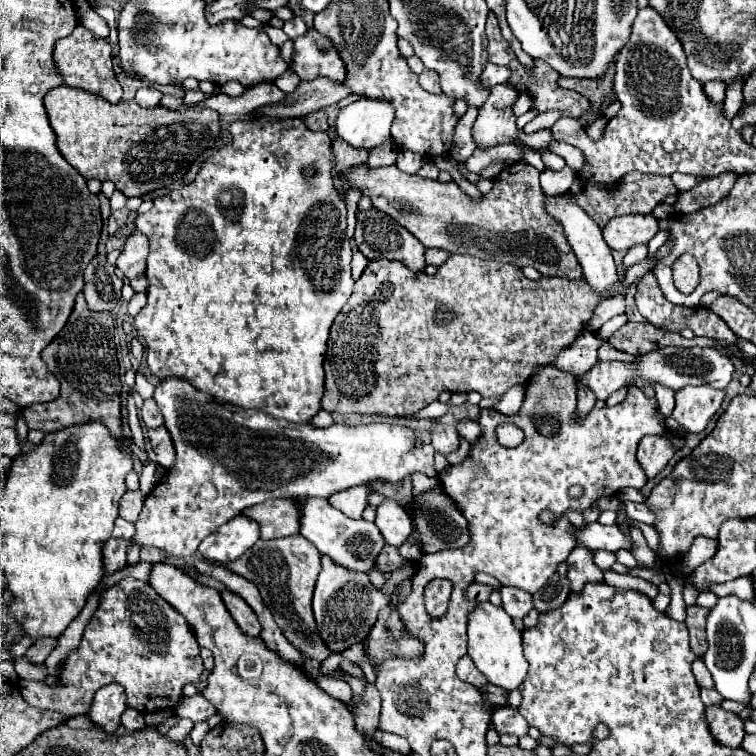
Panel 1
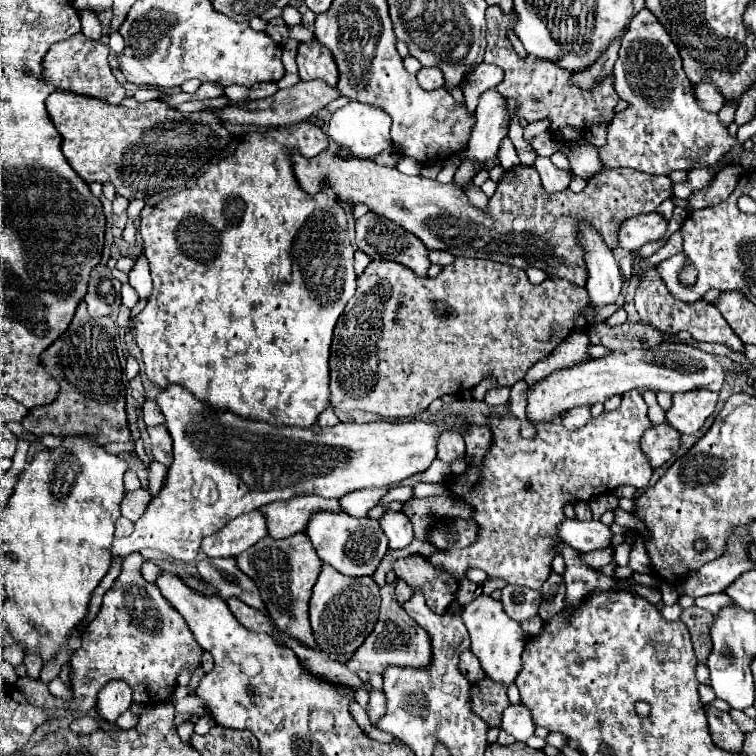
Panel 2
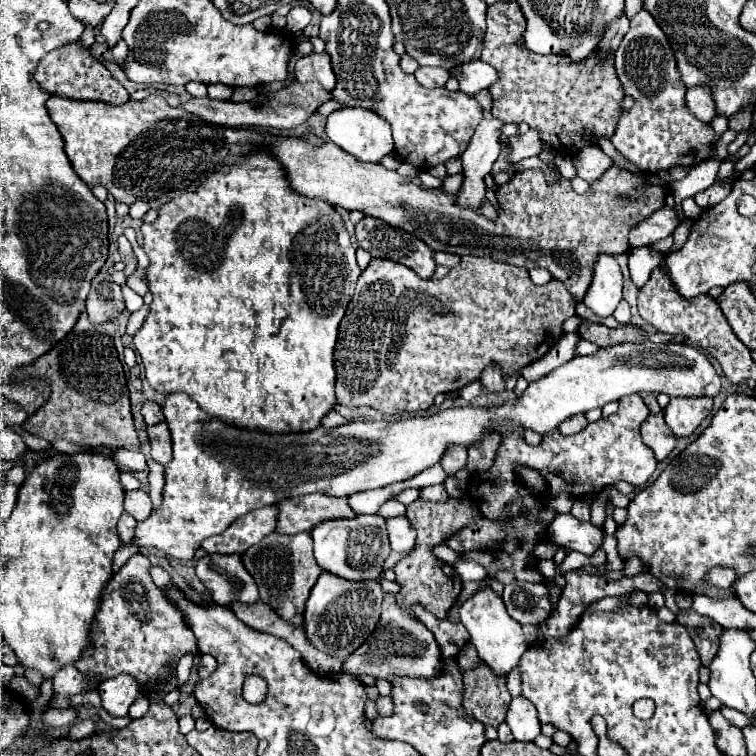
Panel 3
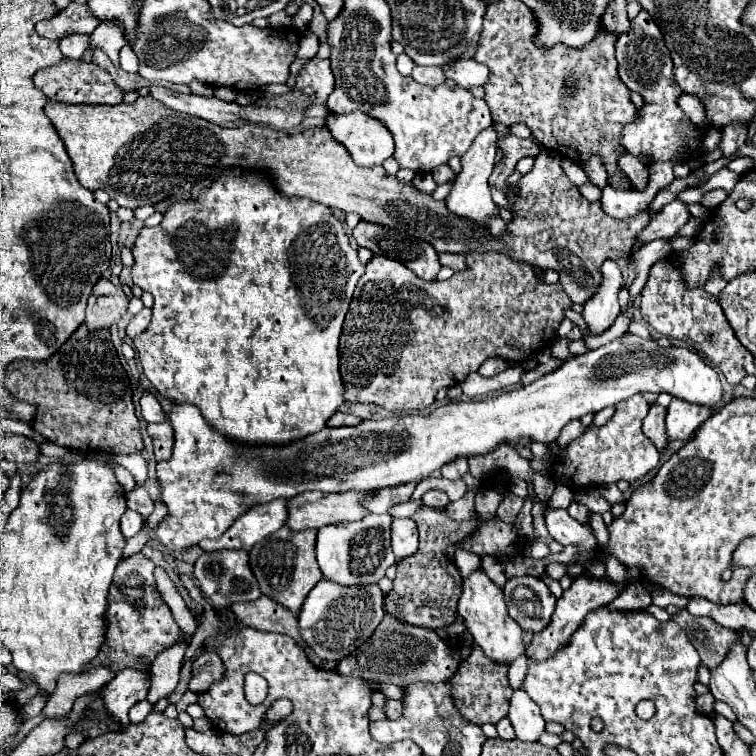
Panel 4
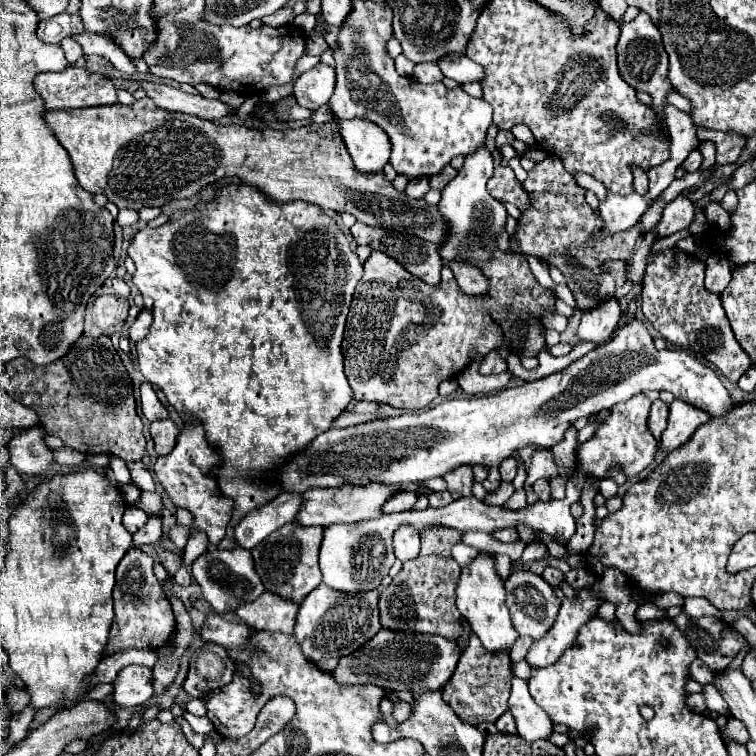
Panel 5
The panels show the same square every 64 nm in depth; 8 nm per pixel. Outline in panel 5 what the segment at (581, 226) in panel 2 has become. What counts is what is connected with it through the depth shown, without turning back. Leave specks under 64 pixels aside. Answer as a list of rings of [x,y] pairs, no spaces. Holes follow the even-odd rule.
[[[610,296],[602,304],[582,312],[578,336],[580,340],[592,340],[602,346],[610,340],[618,320],[620,320],[620,306],[618,306],[618,300]]]

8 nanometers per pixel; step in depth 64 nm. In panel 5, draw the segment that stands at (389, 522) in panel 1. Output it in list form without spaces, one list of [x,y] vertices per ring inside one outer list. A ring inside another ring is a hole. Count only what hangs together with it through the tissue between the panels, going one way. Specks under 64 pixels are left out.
[[[402,524],[394,532],[394,554],[398,560],[414,560],[420,552],[420,534],[416,528]]]

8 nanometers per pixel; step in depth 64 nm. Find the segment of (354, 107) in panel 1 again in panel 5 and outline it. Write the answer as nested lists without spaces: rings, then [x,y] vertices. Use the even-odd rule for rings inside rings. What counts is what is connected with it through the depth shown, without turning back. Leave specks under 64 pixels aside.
[[[366,118],[338,120],[338,132],[360,172],[380,172],[390,160],[392,144],[378,124]]]

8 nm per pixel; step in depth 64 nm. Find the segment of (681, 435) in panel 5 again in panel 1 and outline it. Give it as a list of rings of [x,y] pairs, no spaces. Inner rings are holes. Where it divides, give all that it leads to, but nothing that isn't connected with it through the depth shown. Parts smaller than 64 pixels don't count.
[[[686,386],[676,392],[676,408],[672,418],[678,420],[688,432],[702,432],[708,420],[722,406],[726,392],[710,386]]]

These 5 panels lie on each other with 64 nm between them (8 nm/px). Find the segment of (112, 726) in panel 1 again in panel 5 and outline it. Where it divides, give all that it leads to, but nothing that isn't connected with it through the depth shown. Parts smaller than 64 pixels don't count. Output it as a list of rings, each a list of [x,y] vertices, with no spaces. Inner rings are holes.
[[[126,666],[118,672],[114,680],[114,704],[120,708],[142,706],[152,696],[152,668],[146,666]]]

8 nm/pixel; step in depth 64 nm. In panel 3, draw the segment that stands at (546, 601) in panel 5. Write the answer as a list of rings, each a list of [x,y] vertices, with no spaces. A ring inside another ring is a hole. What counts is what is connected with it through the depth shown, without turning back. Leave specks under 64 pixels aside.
[[[518,584],[504,586],[502,600],[508,614],[520,624],[542,624],[550,614],[548,588],[544,584]]]

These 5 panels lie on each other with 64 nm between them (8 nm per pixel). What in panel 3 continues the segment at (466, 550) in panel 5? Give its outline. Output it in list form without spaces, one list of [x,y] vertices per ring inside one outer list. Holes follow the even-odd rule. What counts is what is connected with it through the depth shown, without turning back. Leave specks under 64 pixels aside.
[[[468,560],[458,564],[456,570],[458,570],[458,574],[460,574],[460,578],[464,582],[468,582],[468,580],[484,580],[486,578],[486,570],[480,564],[474,564],[474,562],[468,562]]]

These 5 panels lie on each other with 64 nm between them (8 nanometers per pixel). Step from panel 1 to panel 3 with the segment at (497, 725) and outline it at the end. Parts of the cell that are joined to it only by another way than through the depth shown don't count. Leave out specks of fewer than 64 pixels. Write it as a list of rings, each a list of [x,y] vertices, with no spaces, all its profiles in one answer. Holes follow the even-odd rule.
[[[518,696],[512,698],[510,708],[506,712],[506,724],[512,730],[512,736],[522,742],[532,742],[540,734],[540,722],[536,708],[530,704],[530,700]]]

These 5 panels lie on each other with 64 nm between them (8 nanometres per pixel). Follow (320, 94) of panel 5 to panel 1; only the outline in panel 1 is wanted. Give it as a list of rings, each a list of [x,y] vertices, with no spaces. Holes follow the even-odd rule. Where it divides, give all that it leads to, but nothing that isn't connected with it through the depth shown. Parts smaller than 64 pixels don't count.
[[[308,28],[304,36],[294,38],[292,70],[300,76],[300,80],[326,76],[342,82],[346,78],[346,64],[336,46],[314,28]]]

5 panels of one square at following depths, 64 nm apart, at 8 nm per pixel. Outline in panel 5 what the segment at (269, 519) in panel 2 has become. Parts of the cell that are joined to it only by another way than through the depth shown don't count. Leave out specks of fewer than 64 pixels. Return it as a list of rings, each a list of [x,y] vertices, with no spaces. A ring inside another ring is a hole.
[[[368,484],[366,488],[346,486],[346,488],[316,488],[302,494],[302,508],[296,514],[296,524],[300,526],[330,526],[338,522],[360,522],[380,516],[382,502],[398,492],[402,486],[386,486],[386,484]]]

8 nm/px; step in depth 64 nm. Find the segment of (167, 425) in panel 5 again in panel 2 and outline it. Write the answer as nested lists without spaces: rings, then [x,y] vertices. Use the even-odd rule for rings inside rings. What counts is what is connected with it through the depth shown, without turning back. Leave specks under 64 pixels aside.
[[[166,426],[148,428],[148,434],[150,434],[150,442],[152,442],[154,460],[158,460],[164,466],[170,466],[172,464],[172,438],[166,432]]]

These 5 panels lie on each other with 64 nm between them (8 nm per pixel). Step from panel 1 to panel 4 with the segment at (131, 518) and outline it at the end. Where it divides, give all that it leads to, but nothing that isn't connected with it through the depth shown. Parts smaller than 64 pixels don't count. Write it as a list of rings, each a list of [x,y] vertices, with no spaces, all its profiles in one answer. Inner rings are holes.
[[[134,488],[132,492],[126,494],[126,500],[128,500],[128,508],[138,512],[144,520],[148,520],[148,516],[152,514],[154,510],[154,500],[150,498],[150,494],[146,492],[146,488]]]

